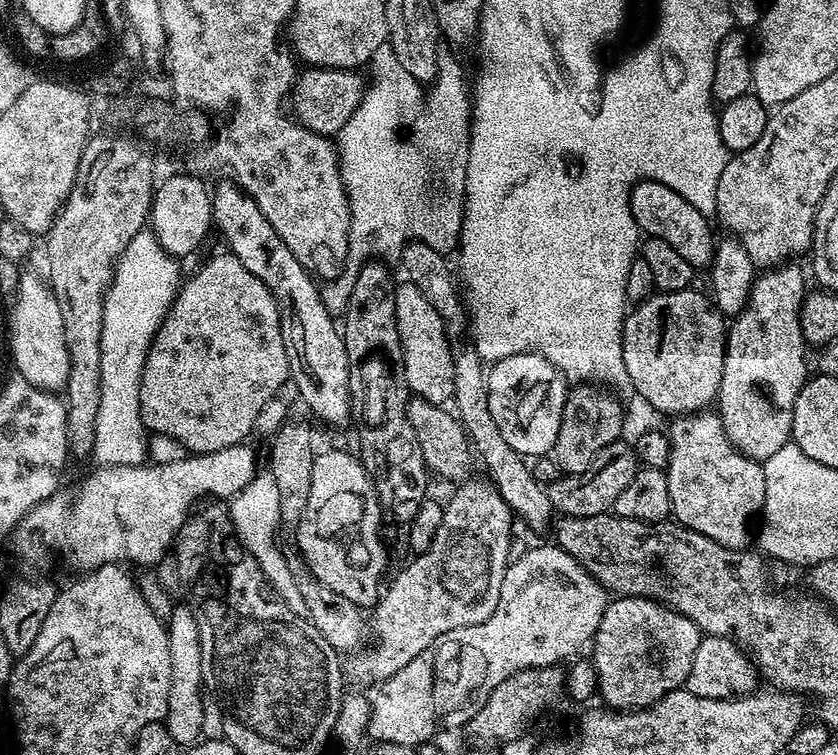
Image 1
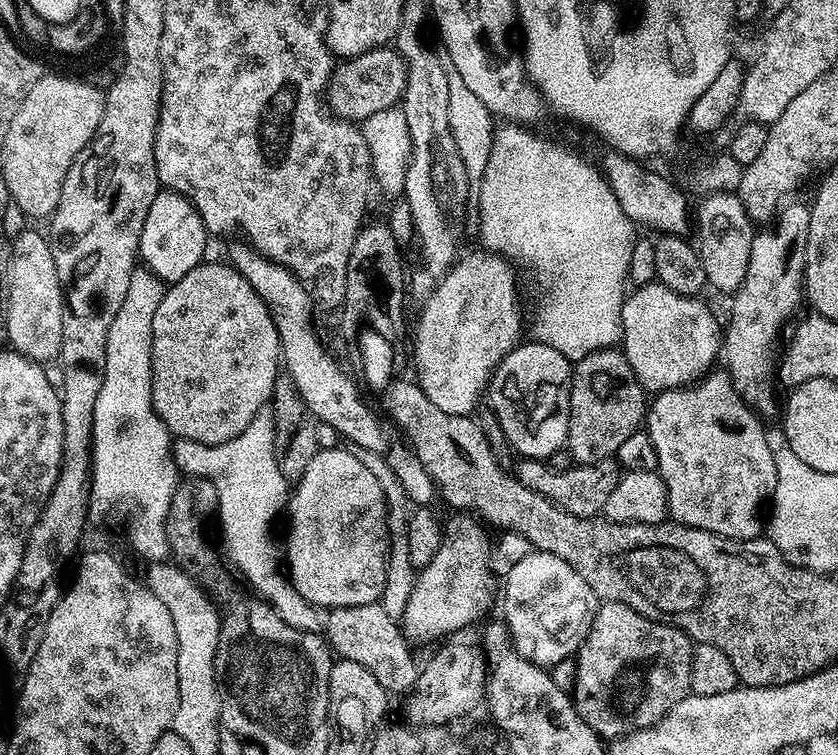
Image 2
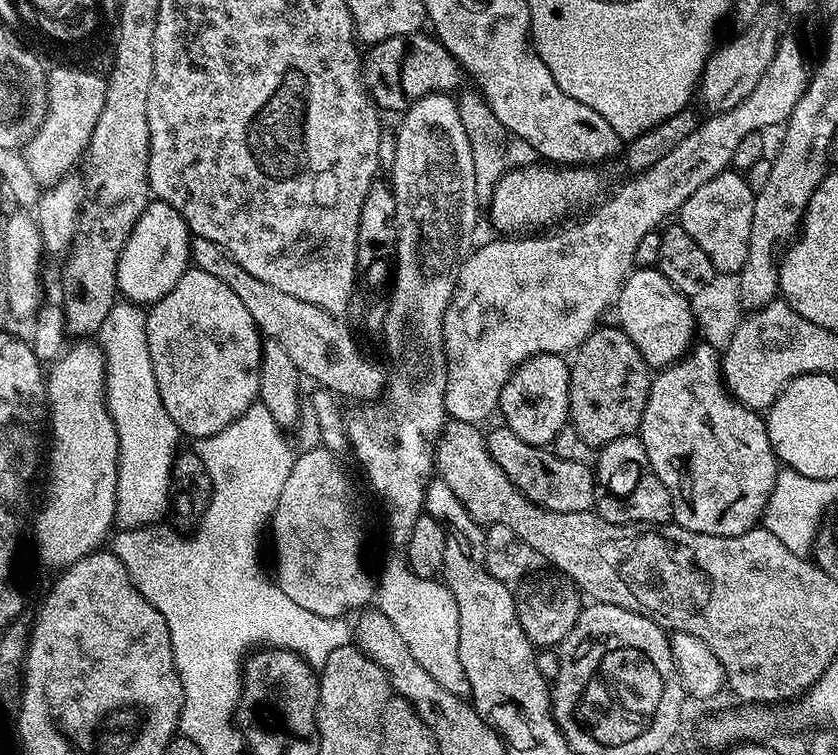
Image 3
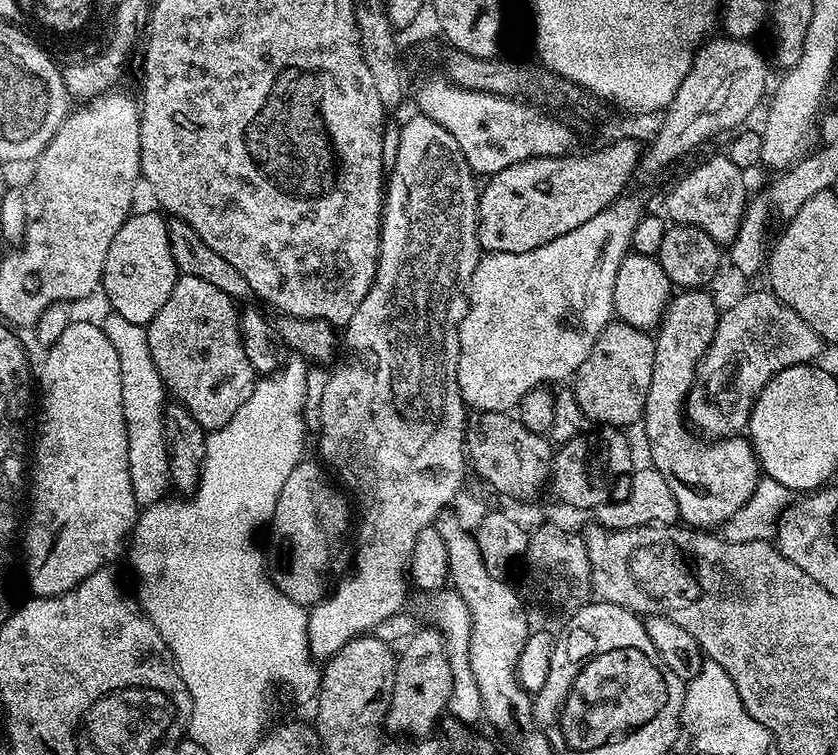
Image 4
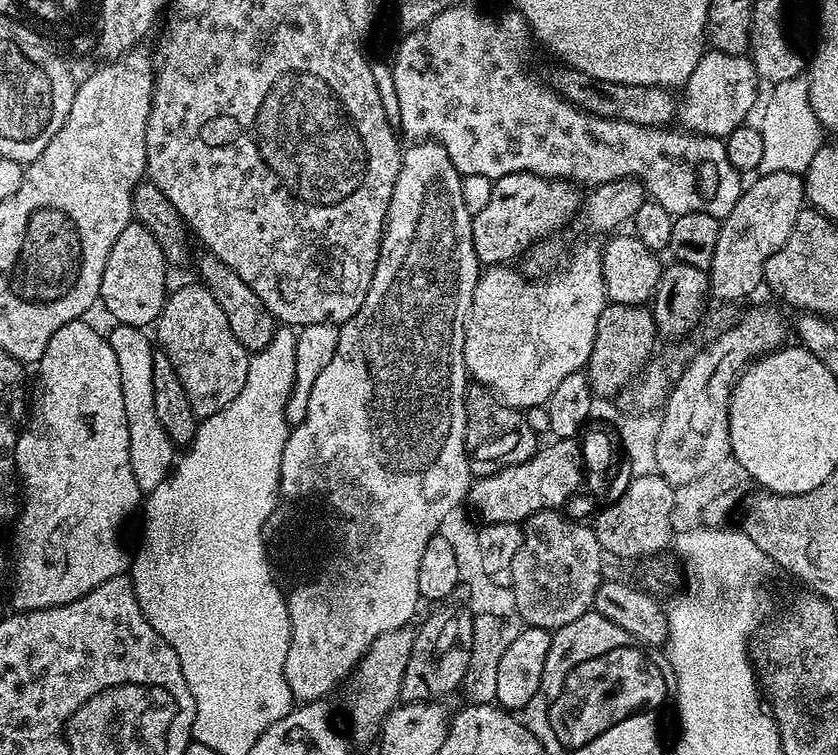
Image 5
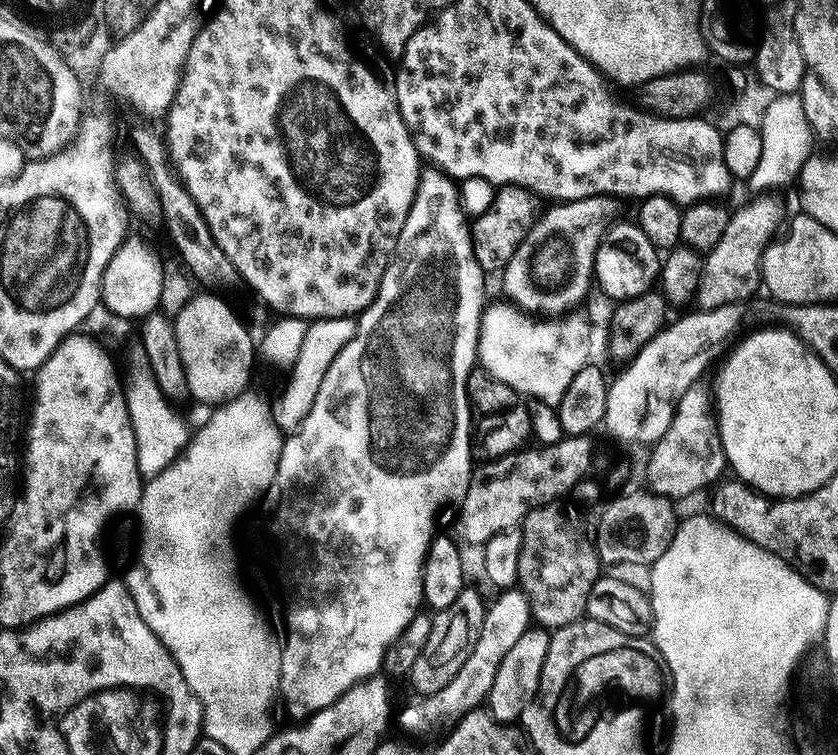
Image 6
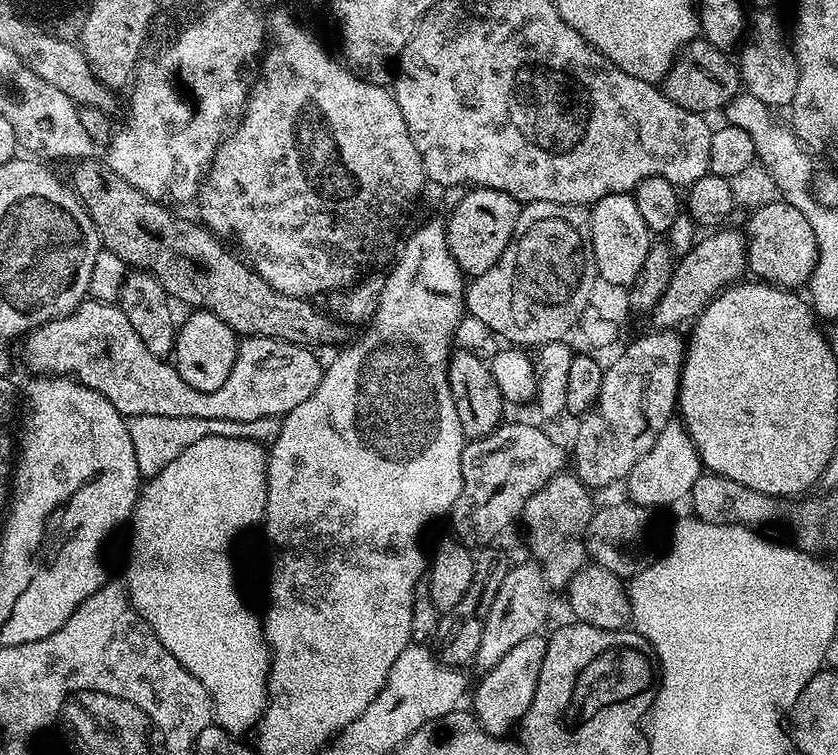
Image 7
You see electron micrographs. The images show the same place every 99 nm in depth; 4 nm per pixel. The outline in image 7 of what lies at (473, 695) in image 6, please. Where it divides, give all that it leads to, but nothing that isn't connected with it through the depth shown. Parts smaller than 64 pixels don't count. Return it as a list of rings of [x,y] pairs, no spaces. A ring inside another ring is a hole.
[[[529,560],[525,564],[513,565],[496,591],[490,613],[483,620],[482,639],[476,651],[475,665],[479,665],[482,670],[490,669],[523,639],[539,635],[548,618],[550,595],[551,591],[539,564]]]

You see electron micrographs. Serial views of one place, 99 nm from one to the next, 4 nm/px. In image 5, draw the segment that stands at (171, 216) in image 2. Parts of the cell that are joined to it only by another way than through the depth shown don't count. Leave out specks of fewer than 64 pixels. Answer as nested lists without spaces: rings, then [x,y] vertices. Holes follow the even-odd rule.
[[[139,222],[128,224],[112,247],[100,287],[100,300],[105,310],[113,316],[111,319],[117,324],[129,324],[142,329],[155,325],[169,291],[168,272],[169,265],[154,234],[150,234],[150,230],[146,230]]]

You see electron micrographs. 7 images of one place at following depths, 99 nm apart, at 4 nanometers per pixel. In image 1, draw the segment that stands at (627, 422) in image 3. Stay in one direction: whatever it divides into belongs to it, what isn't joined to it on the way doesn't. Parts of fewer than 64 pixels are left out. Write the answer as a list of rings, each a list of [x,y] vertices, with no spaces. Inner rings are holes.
[[[584,382],[573,387],[568,393],[568,401],[562,410],[562,422],[558,426],[558,438],[554,438],[554,446],[550,457],[560,468],[561,473],[580,475],[589,470],[600,451],[611,443],[619,441],[624,428],[624,408],[615,400],[607,387],[597,386],[592,382]]]

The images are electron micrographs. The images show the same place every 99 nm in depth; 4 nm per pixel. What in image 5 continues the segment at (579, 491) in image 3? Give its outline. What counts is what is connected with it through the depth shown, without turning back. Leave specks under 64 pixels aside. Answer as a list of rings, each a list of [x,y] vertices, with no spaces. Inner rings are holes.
[[[480,385],[469,387],[465,393],[467,430],[464,444],[468,452],[468,465],[473,477],[489,476],[506,465],[516,465],[529,460],[539,449],[537,433],[529,426],[525,415],[508,408]]]

